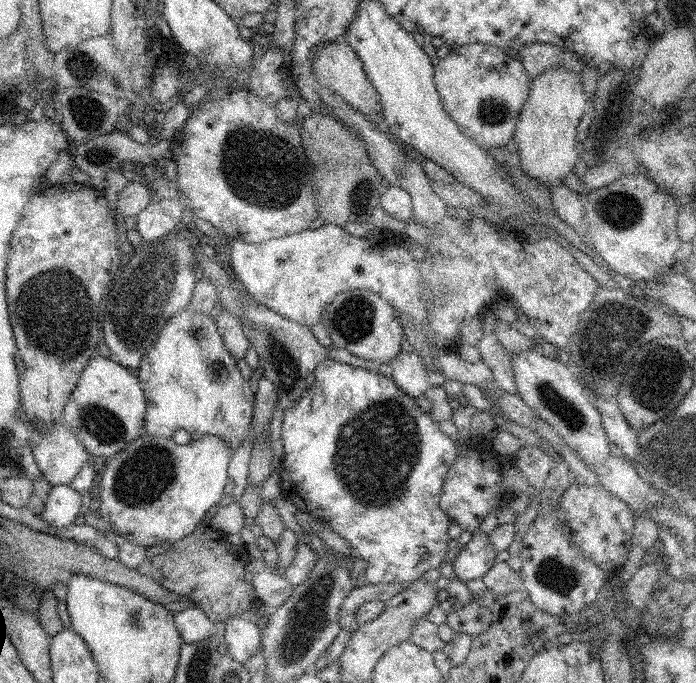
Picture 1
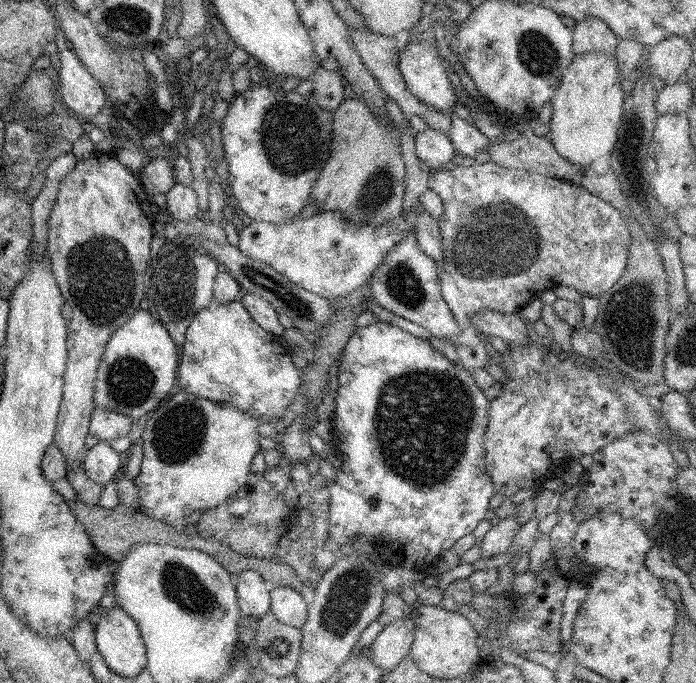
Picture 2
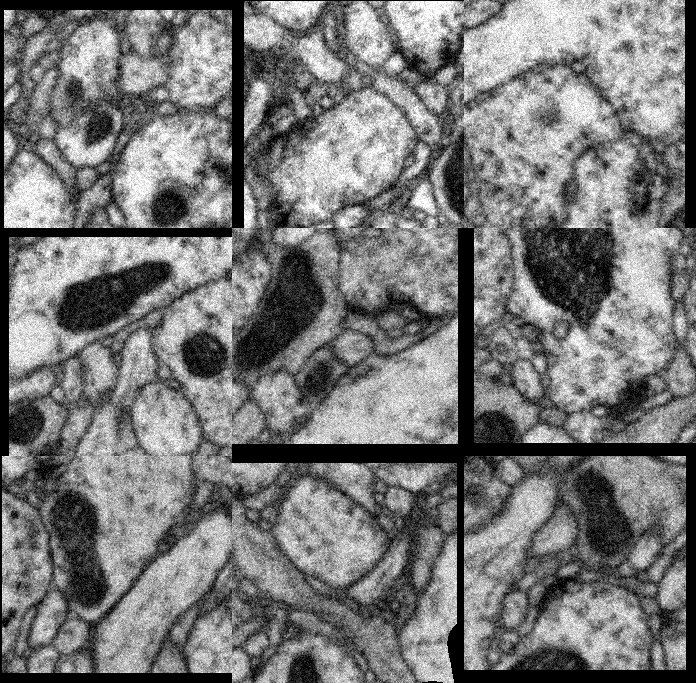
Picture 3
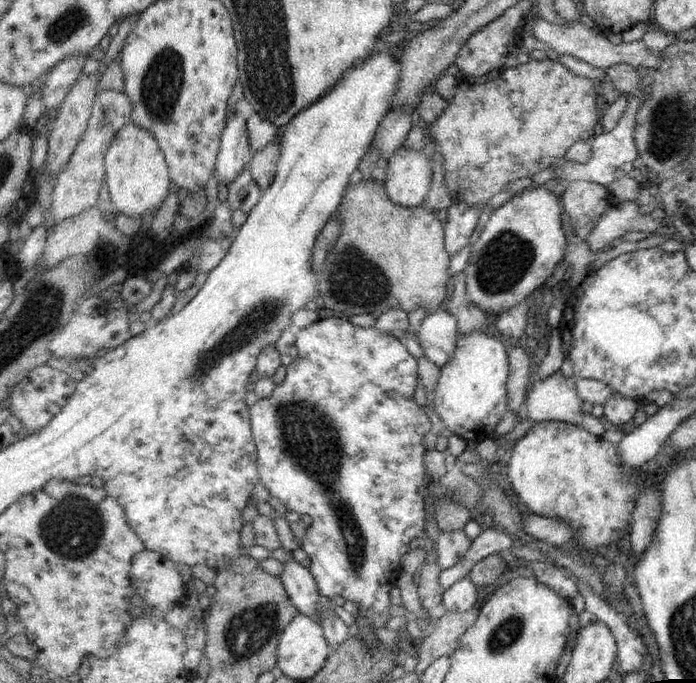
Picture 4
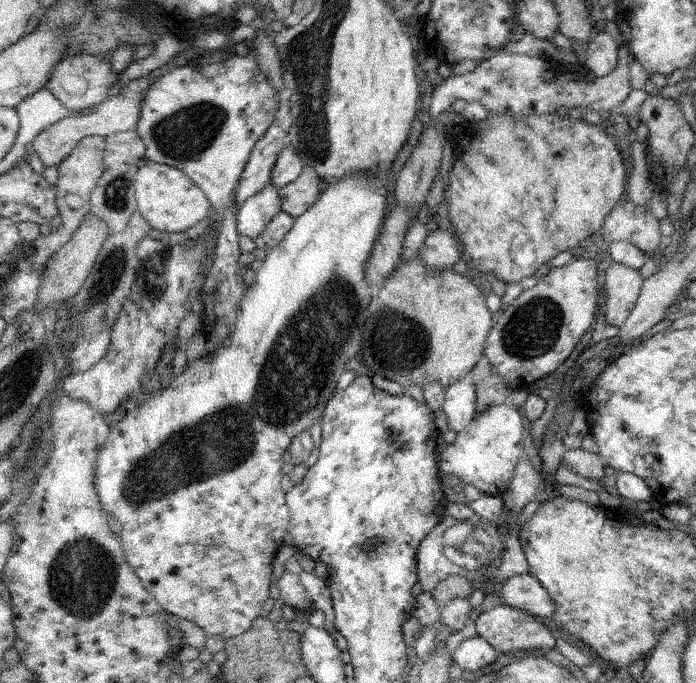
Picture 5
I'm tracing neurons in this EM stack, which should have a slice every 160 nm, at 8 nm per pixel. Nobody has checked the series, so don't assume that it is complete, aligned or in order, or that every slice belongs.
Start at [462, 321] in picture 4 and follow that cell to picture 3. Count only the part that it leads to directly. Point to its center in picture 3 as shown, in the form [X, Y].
[40, 108]

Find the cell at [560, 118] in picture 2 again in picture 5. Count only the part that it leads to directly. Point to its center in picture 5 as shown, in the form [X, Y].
[168, 199]

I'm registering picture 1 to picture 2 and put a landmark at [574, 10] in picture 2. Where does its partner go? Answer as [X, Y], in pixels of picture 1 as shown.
[536, 63]

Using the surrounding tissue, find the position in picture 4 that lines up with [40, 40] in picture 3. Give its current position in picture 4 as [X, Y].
[470, 208]

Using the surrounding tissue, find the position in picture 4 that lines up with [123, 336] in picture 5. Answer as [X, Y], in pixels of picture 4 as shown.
[92, 326]

